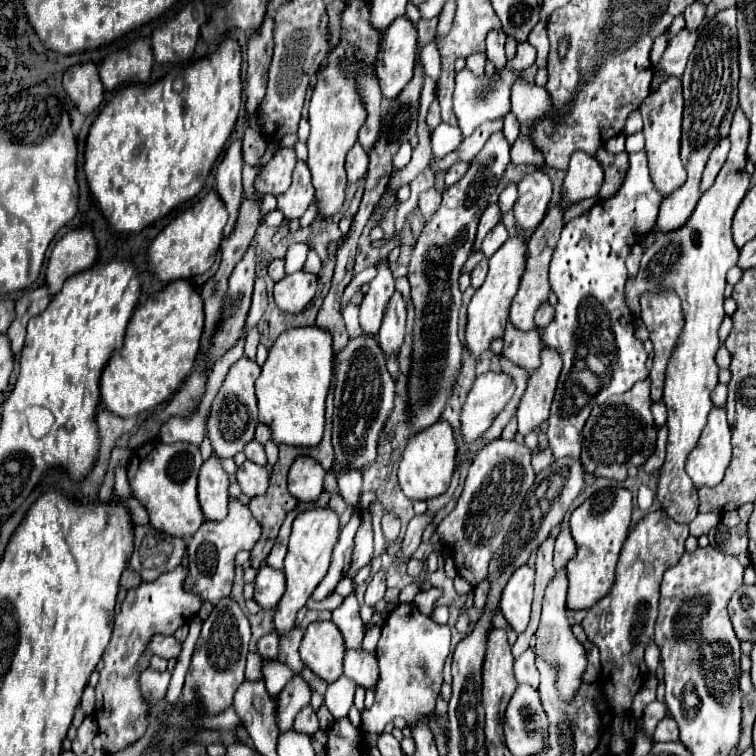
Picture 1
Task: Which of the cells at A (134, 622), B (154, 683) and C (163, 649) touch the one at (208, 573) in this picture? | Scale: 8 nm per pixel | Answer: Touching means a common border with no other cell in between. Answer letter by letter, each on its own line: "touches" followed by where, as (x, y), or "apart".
A: touches (191, 590)
B: apart
C: apart

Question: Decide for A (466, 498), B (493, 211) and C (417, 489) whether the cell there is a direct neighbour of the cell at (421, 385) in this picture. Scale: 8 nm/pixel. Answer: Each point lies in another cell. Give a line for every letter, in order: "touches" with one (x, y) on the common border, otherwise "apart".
A: apart
B: touches (477, 227)
C: touches (426, 427)

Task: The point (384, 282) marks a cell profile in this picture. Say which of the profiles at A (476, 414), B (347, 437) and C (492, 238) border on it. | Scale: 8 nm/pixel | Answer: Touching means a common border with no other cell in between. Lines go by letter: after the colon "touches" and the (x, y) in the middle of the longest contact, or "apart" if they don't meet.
A: apart
B: touches (369, 335)
C: apart

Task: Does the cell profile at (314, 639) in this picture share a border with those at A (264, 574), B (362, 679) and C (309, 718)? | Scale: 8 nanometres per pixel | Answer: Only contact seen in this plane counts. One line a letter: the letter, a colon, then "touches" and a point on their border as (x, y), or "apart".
A: apart
B: touches (343, 661)
C: apart

